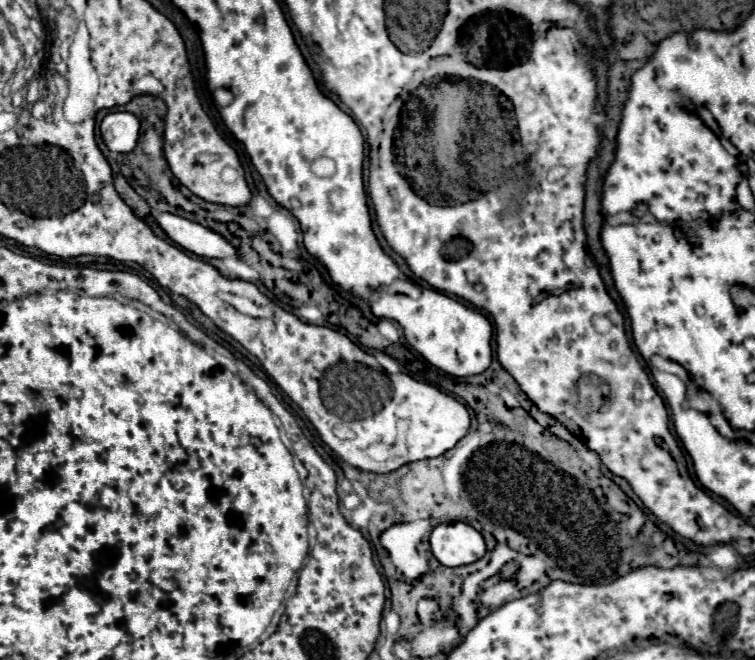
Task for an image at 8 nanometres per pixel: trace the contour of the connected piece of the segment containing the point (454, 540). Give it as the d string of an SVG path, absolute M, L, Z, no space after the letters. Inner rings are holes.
M464 522L438 524L430 534L430 550L444 566L472 564L484 556L486 544L478 530Z

